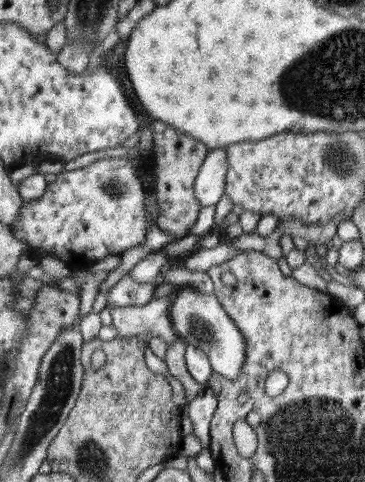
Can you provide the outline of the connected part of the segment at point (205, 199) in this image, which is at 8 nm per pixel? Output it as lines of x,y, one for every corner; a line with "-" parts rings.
216,148
206,154
202,170
198,172
198,180
194,180
194,200
198,206
216,206
226,192
226,162
228,158
224,148

